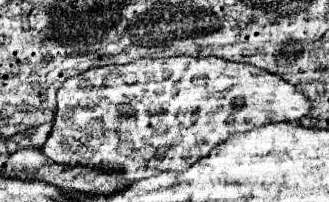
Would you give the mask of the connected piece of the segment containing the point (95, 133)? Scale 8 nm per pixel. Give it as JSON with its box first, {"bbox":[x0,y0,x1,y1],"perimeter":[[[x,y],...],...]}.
{"bbox":[42,56,312,186],"perimeter":[[[176,56],[164,60],[138,58],[124,66],[92,68],[80,76],[68,78],[64,84],[76,84],[76,98],[74,86],[68,86],[68,94],[58,98],[54,128],[42,146],[42,152],[56,164],[90,166],[102,172],[122,172],[126,174],[126,182],[130,186],[158,172],[188,170],[196,160],[204,158],[214,146],[232,134],[270,122],[298,122],[312,112],[312,102],[300,92],[300,88],[288,84],[278,74],[214,56]]]}

